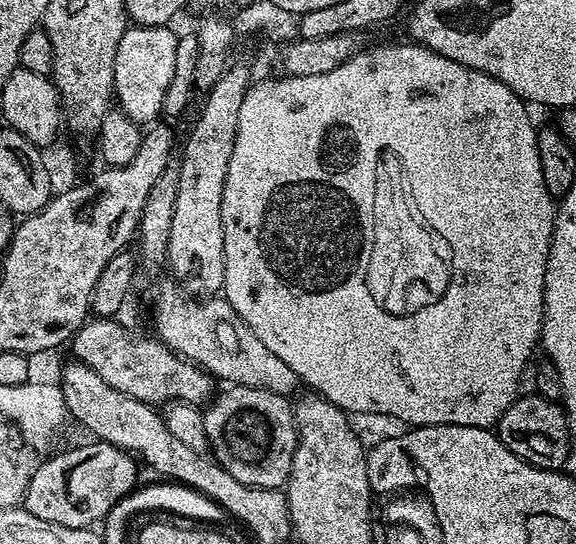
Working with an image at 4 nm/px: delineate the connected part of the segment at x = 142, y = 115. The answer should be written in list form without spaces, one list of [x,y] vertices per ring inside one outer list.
[[[133,24],[123,32],[123,40],[119,40],[119,48],[115,52],[113,93],[120,109],[135,123],[152,123],[156,119],[153,117],[163,111],[167,88],[171,88],[171,76],[175,76],[175,48],[179,34],[173,29],[172,25]]]

